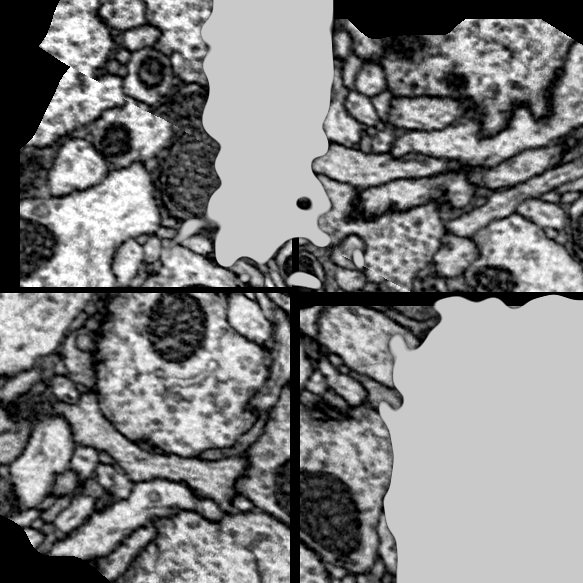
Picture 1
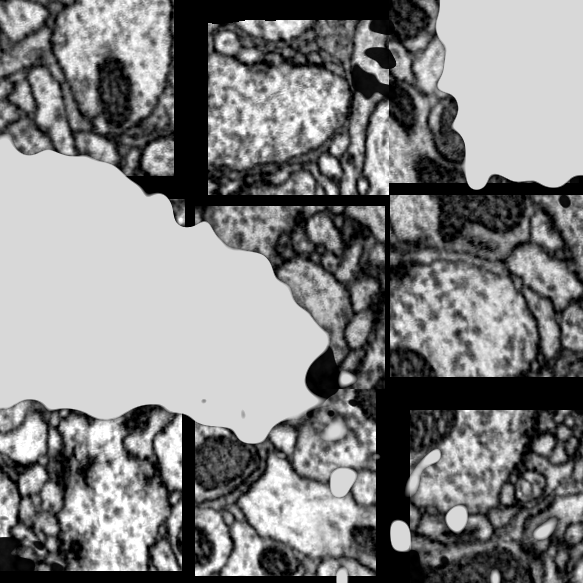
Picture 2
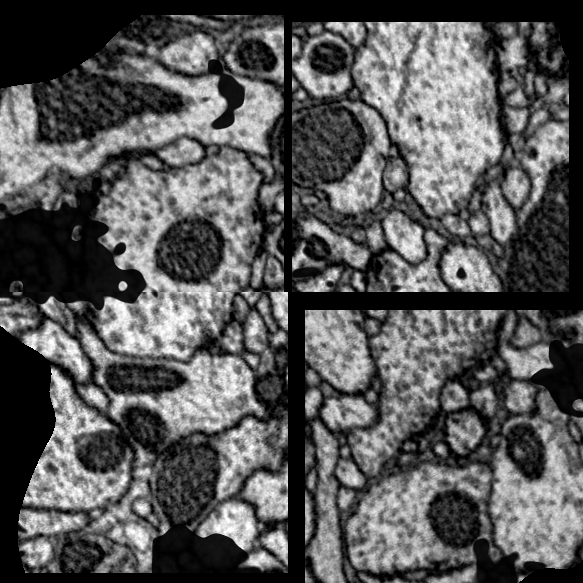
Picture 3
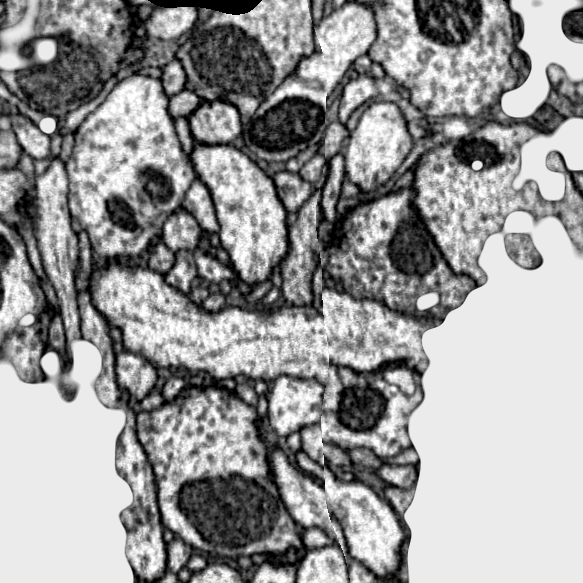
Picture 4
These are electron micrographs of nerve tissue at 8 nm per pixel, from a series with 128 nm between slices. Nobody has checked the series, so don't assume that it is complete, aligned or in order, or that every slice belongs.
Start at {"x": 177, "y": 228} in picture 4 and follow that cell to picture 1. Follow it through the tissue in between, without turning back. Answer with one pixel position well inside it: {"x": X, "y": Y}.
{"x": 455, "y": 253}

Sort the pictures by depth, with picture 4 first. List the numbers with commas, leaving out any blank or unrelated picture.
4, 1, 3, 2

